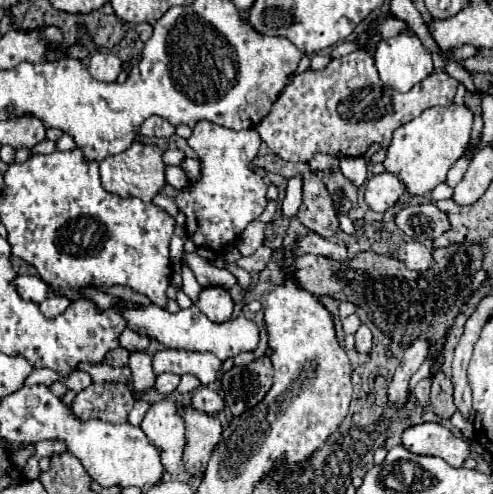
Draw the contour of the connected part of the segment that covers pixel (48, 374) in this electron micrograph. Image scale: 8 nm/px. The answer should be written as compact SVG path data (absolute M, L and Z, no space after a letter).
M42 368L42 370L32 370L32 376L28 376L28 380L24 382L24 386L34 386L34 384L44 384L44 386L50 386L52 382L56 382L60 378L60 374L48 370L48 368Z

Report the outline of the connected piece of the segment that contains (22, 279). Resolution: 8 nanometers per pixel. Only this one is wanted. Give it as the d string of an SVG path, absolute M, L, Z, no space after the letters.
M18 276L16 278L16 288L18 288L18 292L24 300L32 300L32 302L42 302L44 298L54 294L50 290L50 286L36 276Z

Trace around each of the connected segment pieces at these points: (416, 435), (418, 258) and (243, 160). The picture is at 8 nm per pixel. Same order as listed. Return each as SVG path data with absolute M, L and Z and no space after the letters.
M418 424L402 434L402 444L422 456L438 456L454 468L462 468L464 460L470 456L470 444L474 440L458 436L440 424Z
M406 242L398 248L398 260L406 264L408 270L428 270L432 262L432 252L420 242Z
M198 122L194 126L188 146L200 160L200 178L190 180L188 186L180 190L164 184L160 194L172 198L178 210L186 216L186 232L196 248L208 248L216 254L224 254L228 246L234 246L236 240L240 240L246 226L258 220L266 210L268 186L260 174L250 170L260 144L262 140L254 128L236 132L212 122Z

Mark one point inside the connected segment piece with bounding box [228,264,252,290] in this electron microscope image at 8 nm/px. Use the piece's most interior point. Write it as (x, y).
(244, 279)

